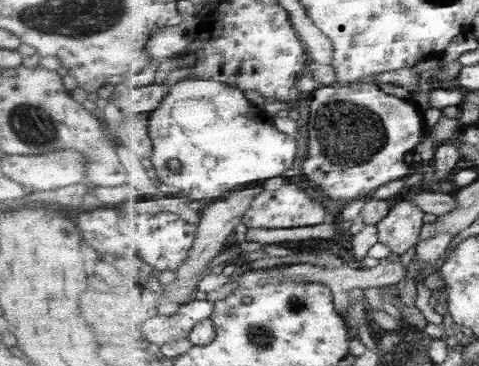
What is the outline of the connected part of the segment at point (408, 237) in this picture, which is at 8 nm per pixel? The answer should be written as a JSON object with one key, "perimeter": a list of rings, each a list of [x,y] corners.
{"perimeter":[[[412,198],[394,205],[378,226],[379,242],[389,246],[396,256],[406,254],[421,241],[424,211],[414,205]]]}

